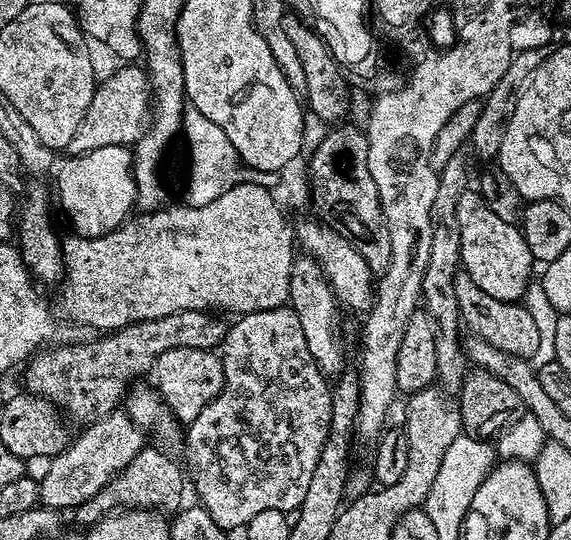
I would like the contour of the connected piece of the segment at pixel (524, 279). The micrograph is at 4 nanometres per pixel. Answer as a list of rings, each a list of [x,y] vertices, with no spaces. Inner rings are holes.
[[[475,190],[461,194],[456,212],[460,224],[462,271],[467,272],[485,294],[493,294],[493,298],[502,300],[522,301],[533,282],[533,261],[522,231],[516,225],[497,218]]]

